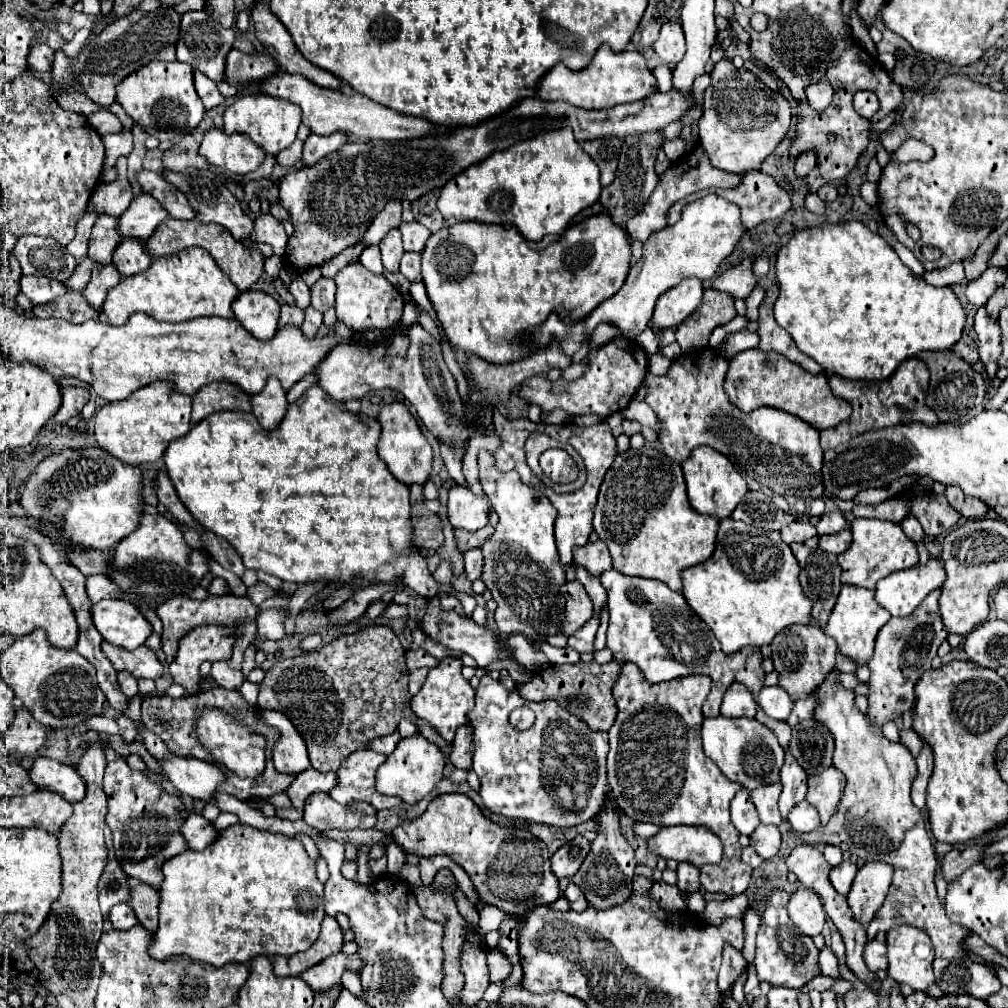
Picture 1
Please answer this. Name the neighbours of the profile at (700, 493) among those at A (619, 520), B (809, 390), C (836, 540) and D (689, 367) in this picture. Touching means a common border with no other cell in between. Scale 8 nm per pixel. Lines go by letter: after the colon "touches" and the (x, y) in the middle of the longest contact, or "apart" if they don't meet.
A: touches (688, 498)
B: apart
C: apart
D: touches (720, 453)

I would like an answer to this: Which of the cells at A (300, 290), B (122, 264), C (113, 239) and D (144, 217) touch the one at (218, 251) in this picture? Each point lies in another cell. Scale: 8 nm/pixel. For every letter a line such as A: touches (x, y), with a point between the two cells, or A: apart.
A: apart
B: touches (146, 251)
C: apart
D: touches (157, 227)

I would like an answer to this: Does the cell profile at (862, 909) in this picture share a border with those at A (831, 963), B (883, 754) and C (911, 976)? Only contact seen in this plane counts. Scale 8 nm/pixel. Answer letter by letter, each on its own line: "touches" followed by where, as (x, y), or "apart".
A: apart
B: touches (888, 888)
C: apart

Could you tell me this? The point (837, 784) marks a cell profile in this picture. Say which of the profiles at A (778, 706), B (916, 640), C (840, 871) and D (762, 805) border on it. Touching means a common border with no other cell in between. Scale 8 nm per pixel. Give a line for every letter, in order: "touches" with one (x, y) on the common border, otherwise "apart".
A: apart
B: apart
C: apart
D: apart

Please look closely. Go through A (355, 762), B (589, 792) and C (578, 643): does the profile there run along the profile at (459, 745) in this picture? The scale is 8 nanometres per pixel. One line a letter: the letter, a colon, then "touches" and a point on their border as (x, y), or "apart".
A: apart
B: touches (473, 744)
C: apart

